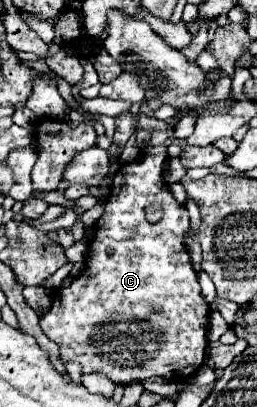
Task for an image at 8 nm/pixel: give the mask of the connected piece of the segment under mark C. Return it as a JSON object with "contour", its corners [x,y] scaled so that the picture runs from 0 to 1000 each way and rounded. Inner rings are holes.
{"contour":[[[595,359],[564,369],[541,393],[471,408],[440,437],[440,462],[409,496],[409,521],[370,545],[362,585],[331,634],[331,663],[284,683],[261,708],[214,717],[198,752],[152,781],[152,801],[175,826],[230,845],[237,885],[315,894],[323,924],[401,919],[463,948],[556,939],[595,924],[658,939],[696,939],[735,929],[798,889],[813,747],[782,727],[767,668],[720,609],[735,521],[658,472],[658,457],[634,437],[642,393],[650,364]],[[588,501],[634,506],[634,536],[603,550],[564,536],[564,516]]]}

